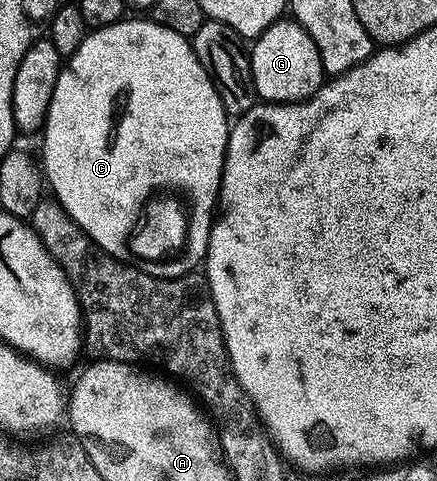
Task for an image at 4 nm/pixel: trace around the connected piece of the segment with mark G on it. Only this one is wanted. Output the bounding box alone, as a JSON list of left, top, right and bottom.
[248,18,324,104]

